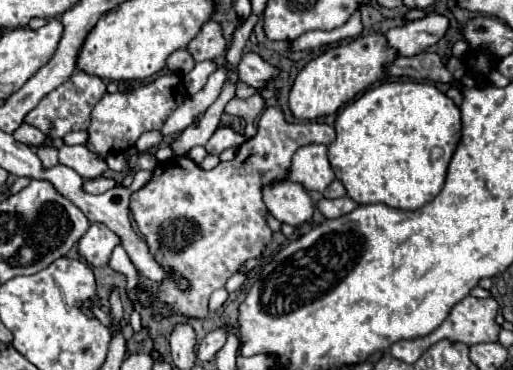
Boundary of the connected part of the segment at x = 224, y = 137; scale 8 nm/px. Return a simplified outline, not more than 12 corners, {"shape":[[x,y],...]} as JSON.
{"shape":[[227,126],[217,128],[207,152],[219,156],[225,148],[239,148],[245,136]]}

